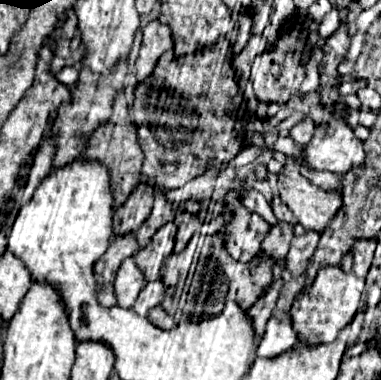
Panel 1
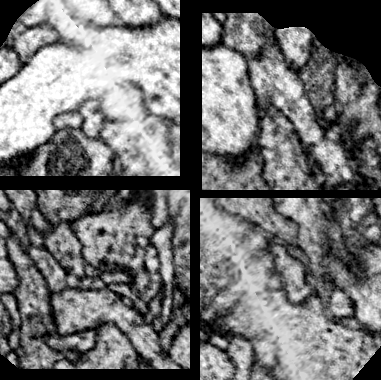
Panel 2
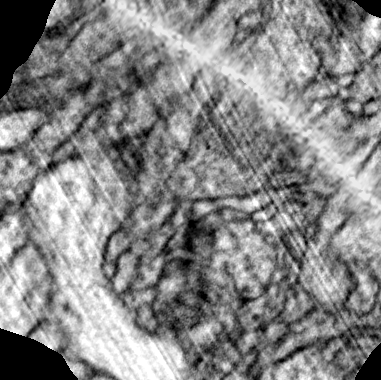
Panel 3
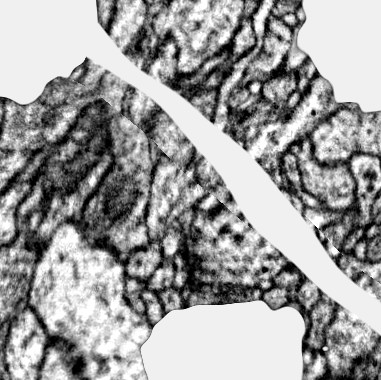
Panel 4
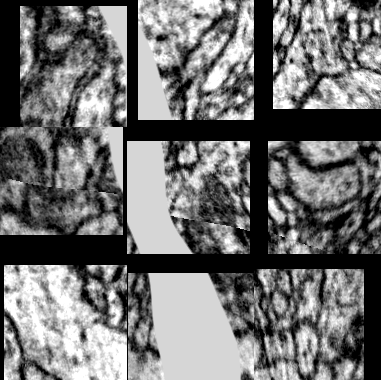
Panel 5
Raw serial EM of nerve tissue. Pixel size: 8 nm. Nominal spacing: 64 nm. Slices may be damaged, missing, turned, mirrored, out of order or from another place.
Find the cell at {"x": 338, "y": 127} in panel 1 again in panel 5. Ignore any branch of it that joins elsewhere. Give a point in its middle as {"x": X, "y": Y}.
{"x": 343, "y": 100}

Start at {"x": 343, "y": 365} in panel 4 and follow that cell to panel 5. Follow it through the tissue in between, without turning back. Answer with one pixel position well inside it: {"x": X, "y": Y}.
{"x": 348, "y": 296}

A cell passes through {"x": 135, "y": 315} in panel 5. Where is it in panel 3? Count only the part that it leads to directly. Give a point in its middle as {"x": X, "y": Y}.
{"x": 147, "y": 276}

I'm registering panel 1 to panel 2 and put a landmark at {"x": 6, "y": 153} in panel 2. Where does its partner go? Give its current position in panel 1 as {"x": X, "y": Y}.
{"x": 226, "y": 351}

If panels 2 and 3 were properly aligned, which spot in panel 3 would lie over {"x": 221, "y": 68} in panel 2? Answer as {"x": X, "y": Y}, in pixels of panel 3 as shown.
{"x": 53, "y": 192}

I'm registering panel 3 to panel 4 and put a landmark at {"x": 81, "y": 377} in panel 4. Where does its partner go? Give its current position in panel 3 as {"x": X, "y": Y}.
{"x": 30, "y": 302}

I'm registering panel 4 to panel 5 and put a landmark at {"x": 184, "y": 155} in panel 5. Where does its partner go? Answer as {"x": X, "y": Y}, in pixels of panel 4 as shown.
{"x": 202, "y": 172}

